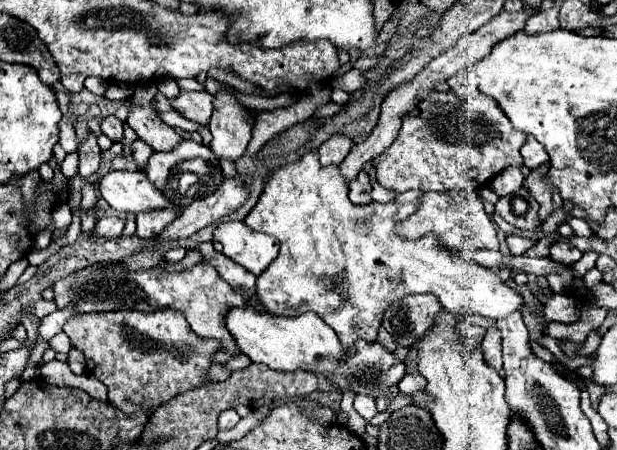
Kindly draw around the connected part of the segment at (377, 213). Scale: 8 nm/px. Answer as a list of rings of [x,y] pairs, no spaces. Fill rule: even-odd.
[[[309,151],[299,161],[281,167],[267,181],[257,205],[245,217],[245,223],[255,229],[277,237],[281,243],[277,259],[257,277],[257,295],[261,305],[269,313],[277,315],[301,315],[305,311],[317,313],[343,343],[343,349],[353,355],[355,341],[363,339],[367,343],[377,341],[377,329],[381,325],[385,309],[411,293],[433,293],[445,311],[471,317],[487,317],[499,321],[513,311],[523,309],[523,295],[501,281],[491,269],[479,267],[477,263],[467,263],[439,247],[435,235],[425,235],[417,241],[403,241],[395,235],[395,223],[411,215],[421,203],[423,191],[405,191],[391,203],[369,203],[353,205],[347,197],[347,181],[339,175],[339,167],[321,167],[319,153]]]

